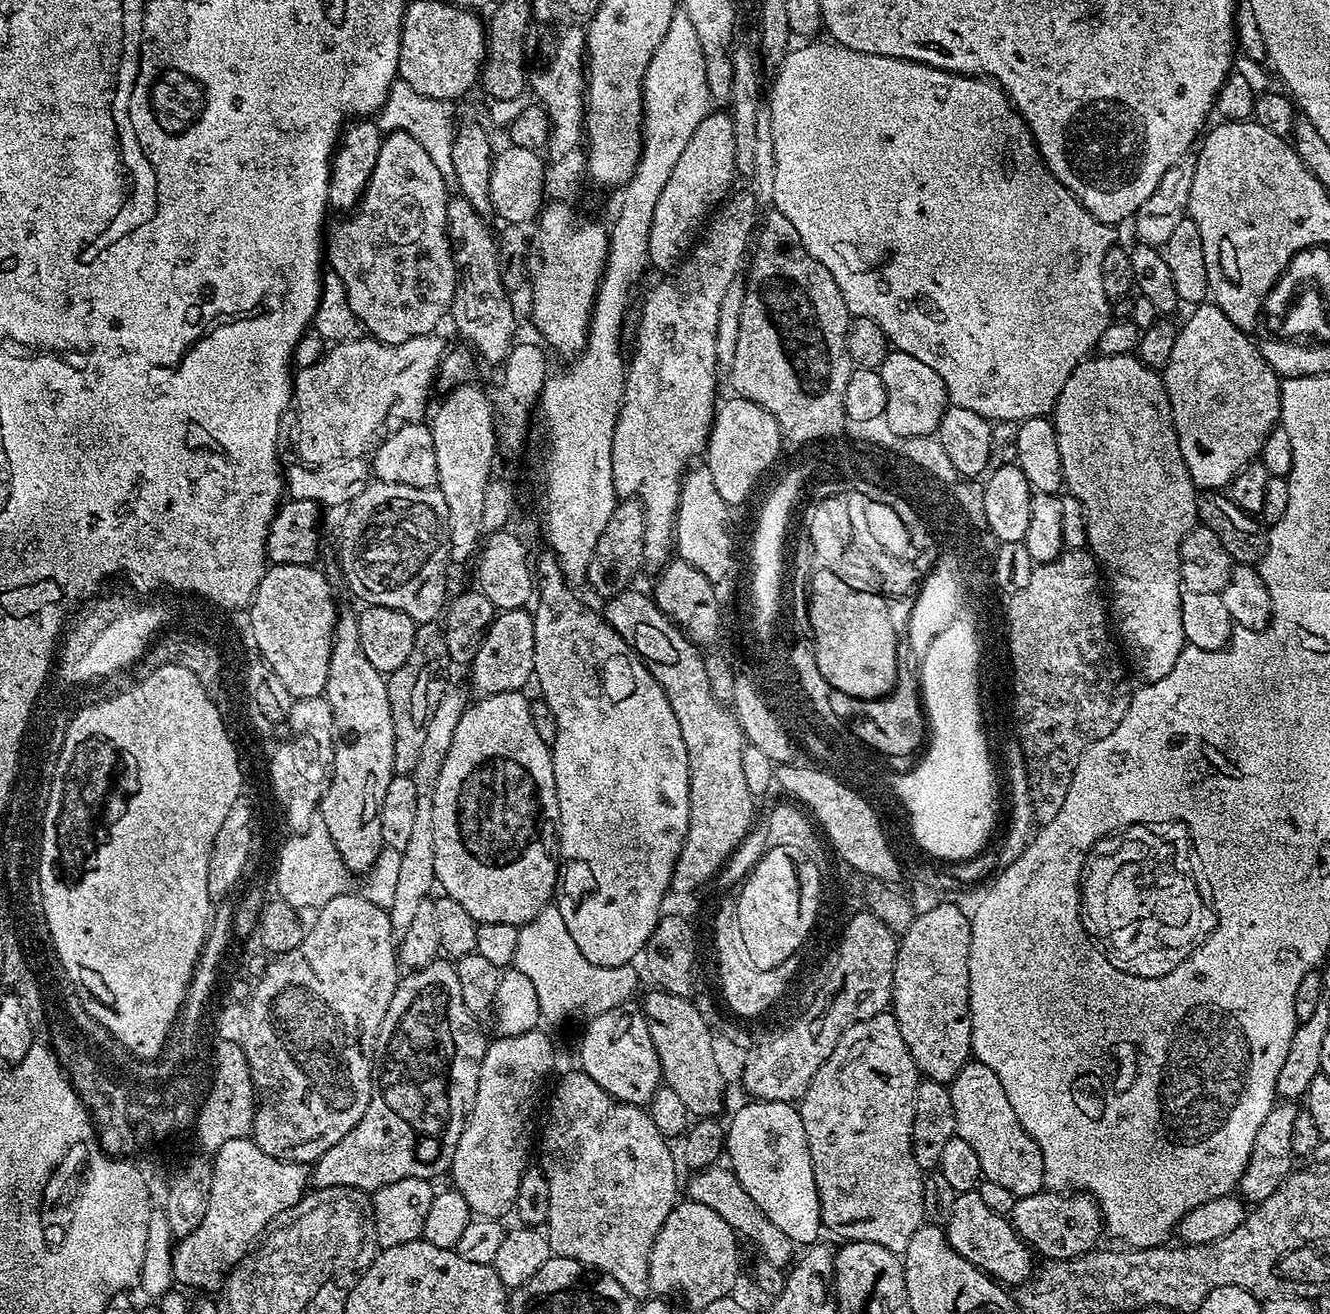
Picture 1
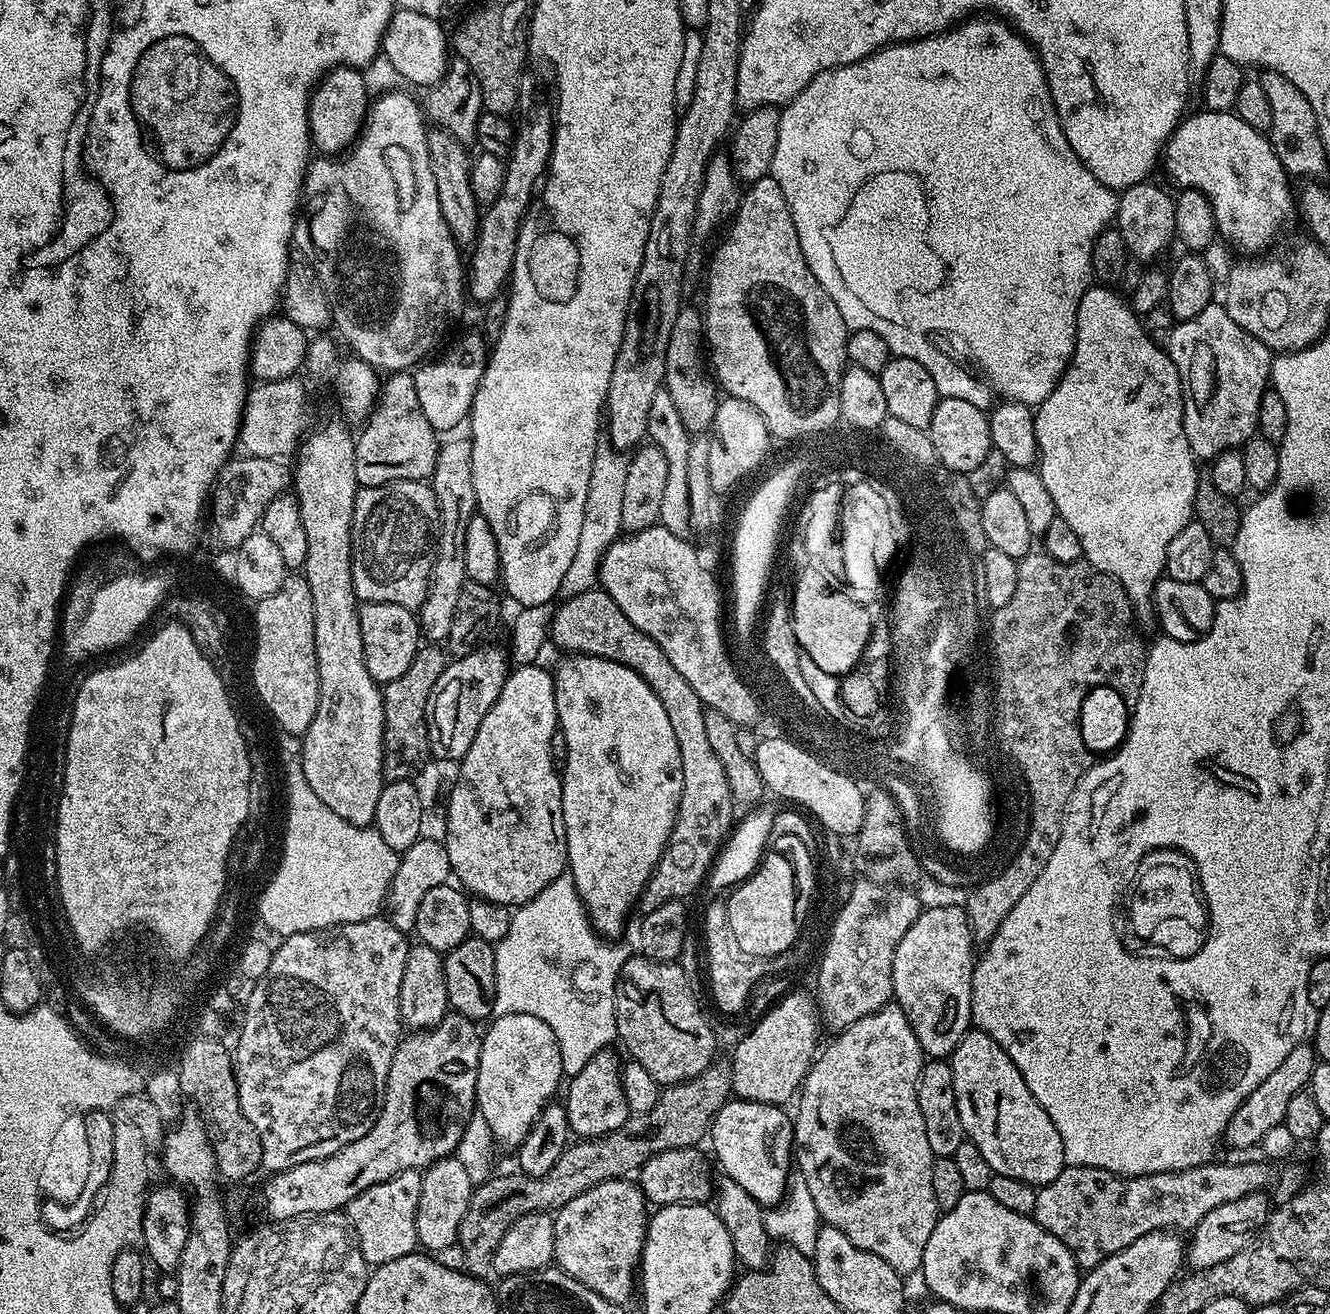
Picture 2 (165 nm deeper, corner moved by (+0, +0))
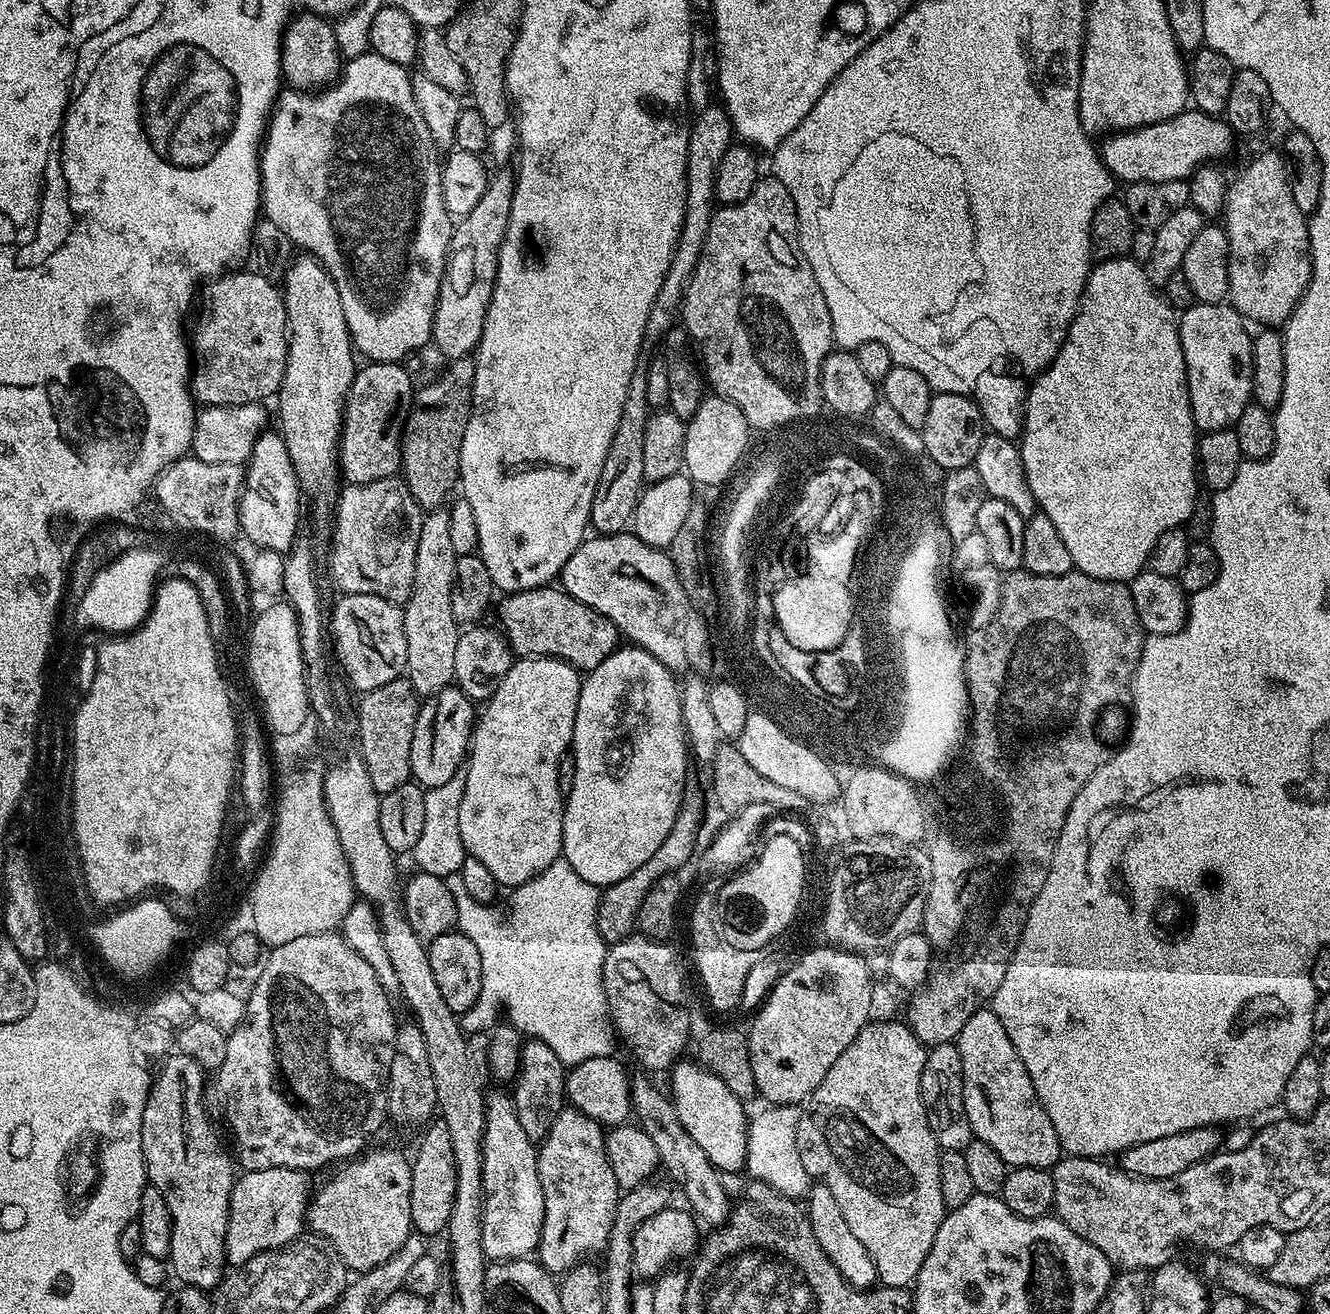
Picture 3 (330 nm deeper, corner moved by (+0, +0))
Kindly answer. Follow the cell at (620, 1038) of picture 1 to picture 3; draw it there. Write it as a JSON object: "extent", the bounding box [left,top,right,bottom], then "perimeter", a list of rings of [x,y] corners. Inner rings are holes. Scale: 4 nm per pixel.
{"extent":[536,1106,622,1274],"perimeter":[[[565,1106],[554,1118],[554,1126],[544,1140],[539,1141],[536,1153],[538,1178],[542,1182],[542,1194],[546,1202],[546,1214],[542,1226],[542,1238],[538,1249],[538,1262],[553,1274],[563,1274],[575,1268],[585,1258],[603,1253],[608,1247],[610,1226],[614,1222],[614,1210],[619,1202],[622,1189],[614,1178],[606,1154],[606,1128],[594,1118],[579,1112],[577,1108]]]}

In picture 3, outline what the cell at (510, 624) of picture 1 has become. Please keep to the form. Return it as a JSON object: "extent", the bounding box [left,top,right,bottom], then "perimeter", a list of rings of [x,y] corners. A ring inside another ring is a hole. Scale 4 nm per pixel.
{"extent":[410,686,478,789],"perimeter":[[[457,686],[444,688],[435,696],[427,697],[421,703],[418,722],[414,722],[414,742],[410,746],[410,766],[412,767],[412,780],[415,783],[423,789],[445,785],[453,777],[454,772],[466,763],[472,742],[474,721],[477,716],[478,712],[474,707],[473,700],[468,698]]]}

